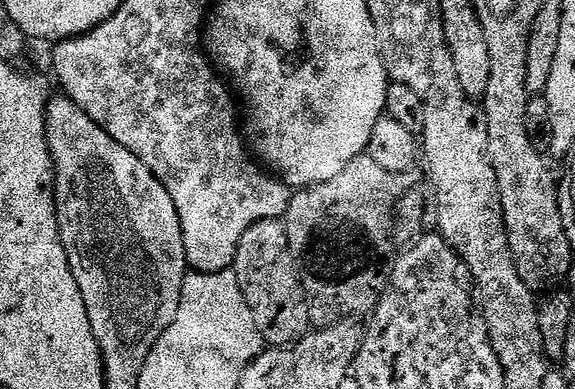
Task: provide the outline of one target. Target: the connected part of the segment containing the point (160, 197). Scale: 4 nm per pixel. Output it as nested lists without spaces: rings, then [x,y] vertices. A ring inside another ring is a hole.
[[[80,119],[70,122],[69,125],[64,123],[58,126],[57,133],[49,132],[47,134],[48,149],[52,153],[52,165],[56,169],[56,220],[60,226],[60,240],[68,254],[68,264],[72,270],[72,276],[74,281],[78,281],[78,289],[88,314],[91,338],[93,340],[96,338],[95,346],[98,351],[108,351],[108,355],[112,355],[112,359],[116,359],[116,355],[124,355],[124,347],[128,347],[128,339],[132,339],[132,335],[140,335],[140,327],[144,327],[144,323],[148,323],[148,319],[152,319],[152,311],[156,311],[156,303],[160,303],[160,299],[156,299],[156,295],[160,295],[160,283],[164,283],[164,275],[168,275],[168,271],[172,271],[172,263],[176,263],[176,249],[181,245],[180,222],[176,216],[174,203],[170,201],[170,195],[154,177],[154,173],[150,173],[150,169],[146,169],[146,165],[142,165],[142,161],[138,157],[134,157],[134,153],[130,153],[130,149],[118,145],[118,141],[114,141],[114,137],[110,137],[110,133],[92,127],[89,120]]]

